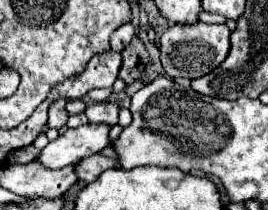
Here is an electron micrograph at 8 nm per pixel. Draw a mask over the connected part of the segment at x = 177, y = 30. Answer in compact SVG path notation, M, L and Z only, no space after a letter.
M174 24L170 26L162 36L160 36L160 60L164 66L164 72L170 78L184 76L184 78L200 78L212 72L224 58L228 56L230 50L230 30L226 24L194 24L194 26L180 26Z

